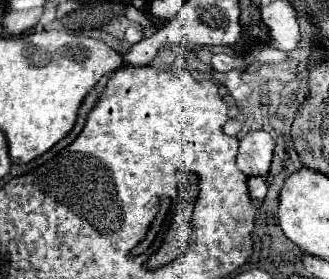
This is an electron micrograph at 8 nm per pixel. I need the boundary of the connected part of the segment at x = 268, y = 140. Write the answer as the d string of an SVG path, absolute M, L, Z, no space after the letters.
M264 129L248 131L246 137L240 139L236 163L240 171L244 171L248 177L266 175L270 169L272 151L274 151L274 139L270 137L268 131Z

